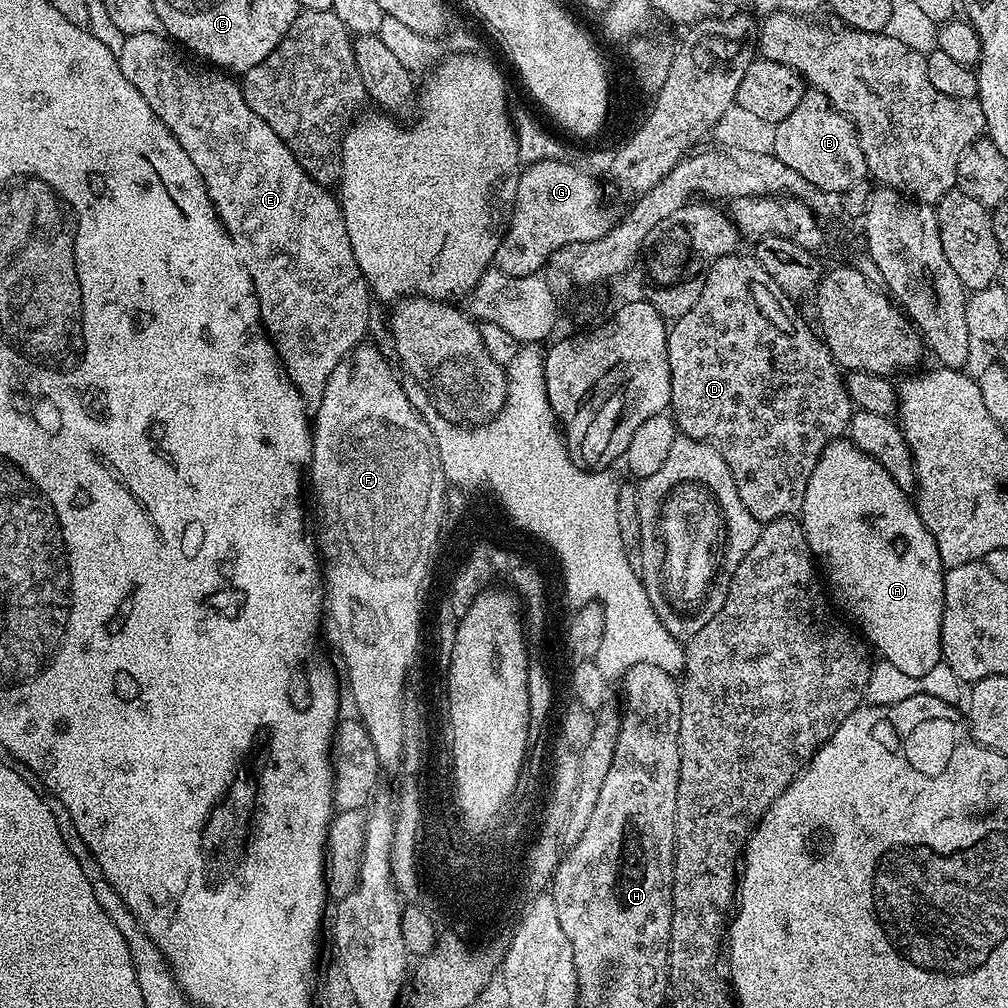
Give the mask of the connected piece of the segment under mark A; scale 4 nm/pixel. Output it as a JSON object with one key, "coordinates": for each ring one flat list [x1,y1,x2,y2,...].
{"coordinates":[[837,438,824,447,824,453,820,455,818,462,814,466,814,472,810,474,810,482,806,486,806,494,804,495,802,523,806,534,806,542,810,546,813,557,818,561,826,580,826,575,828,575,829,582,834,587,840,588,841,594,844,595,845,606,856,615,856,620,860,623,861,629,859,628,859,631,862,633,863,639,875,651,877,648,880,651,879,655,883,659,890,661,894,666,898,666,898,670,902,670,902,674,925,676,930,674,930,670,934,670,934,666,941,663,942,660,940,631,942,630,942,606,944,605,944,572,940,563,938,546,934,542,930,530,926,530,926,526,916,509,913,497,909,493,907,496,904,491,906,491,905,485,894,482,892,475,873,456,856,447,851,440]]}

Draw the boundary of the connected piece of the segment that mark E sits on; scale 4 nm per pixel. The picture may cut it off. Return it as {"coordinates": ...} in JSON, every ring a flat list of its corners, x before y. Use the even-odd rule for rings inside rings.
{"coordinates":[[159,31,124,36,122,42,124,45,118,48,122,74,126,74,126,78,134,86,134,90,138,90,138,94,142,94,142,98,146,98,150,110,154,110,154,114,168,127,170,134,174,134,174,138,178,138,178,146,182,146,182,150,186,150,186,154,190,154,190,162,194,162,194,166,198,168,198,174,204,179,208,196,216,207,216,213,220,215,220,221,224,223,229,238,234,242,234,250,238,254,242,266,250,274,256,297,260,303,260,322,264,325,268,339,275,346,276,353,280,356,280,362,288,372,288,377,292,379,292,384,300,391,305,401,319,401,320,396,326,390,326,382,334,374,334,370,341,367,360,347,362,341,367,337,364,335,368,332,370,289,368,283,360,275,358,262,354,258,354,250,350,250,350,234,346,234,346,218,340,209,339,199,333,193,331,196,328,193,331,191,325,185,310,178,310,174,306,174,306,170,300,165,298,158,294,158,290,146,286,146,286,142,282,142,282,138,278,138,278,134,274,134,274,130,270,130,270,126,266,126,266,122,262,118,258,118,258,114,254,114,254,110,250,110,244,97,243,87,237,81,235,84,232,81,235,79,231,75,189,58,167,35,161,34]]}

